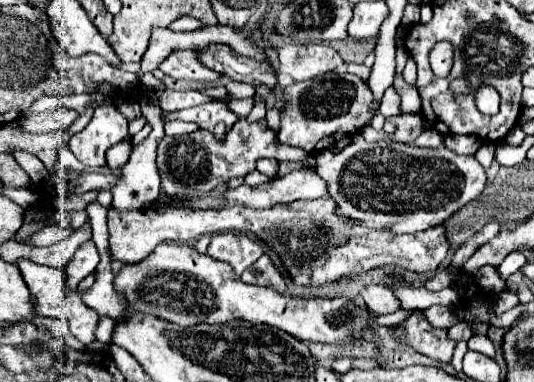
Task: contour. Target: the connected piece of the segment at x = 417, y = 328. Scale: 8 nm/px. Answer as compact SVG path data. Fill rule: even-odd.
M413 311L409 319L401 321L393 329L393 337L395 341L413 347L417 353L443 363L451 361L453 347L455 347L455 341L447 337L447 329L433 327L423 315L423 311Z

